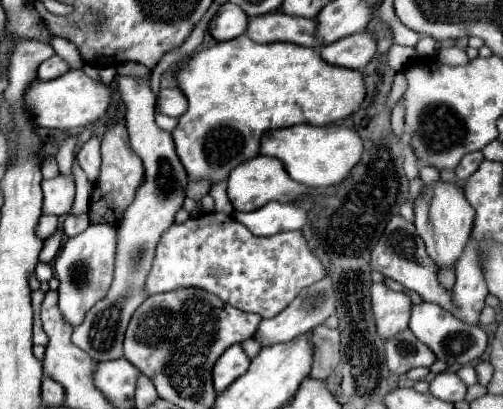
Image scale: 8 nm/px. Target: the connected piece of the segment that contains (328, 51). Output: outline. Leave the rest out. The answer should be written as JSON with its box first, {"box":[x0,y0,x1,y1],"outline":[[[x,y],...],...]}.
{"box":[320,31,376,69],"outline":[[[368,31],[348,35],[332,45],[324,45],[320,49],[320,57],[336,67],[346,69],[364,69],[372,55],[376,53],[376,43],[372,43],[372,35]]]}

